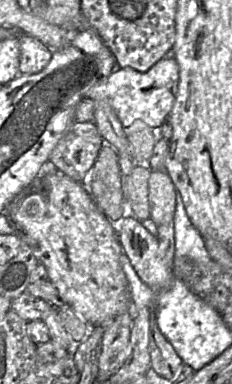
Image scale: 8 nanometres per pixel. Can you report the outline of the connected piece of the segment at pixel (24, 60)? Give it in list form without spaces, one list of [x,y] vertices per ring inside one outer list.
[[[28,34],[17,37],[20,47],[19,74],[34,74],[50,62],[53,50]]]

